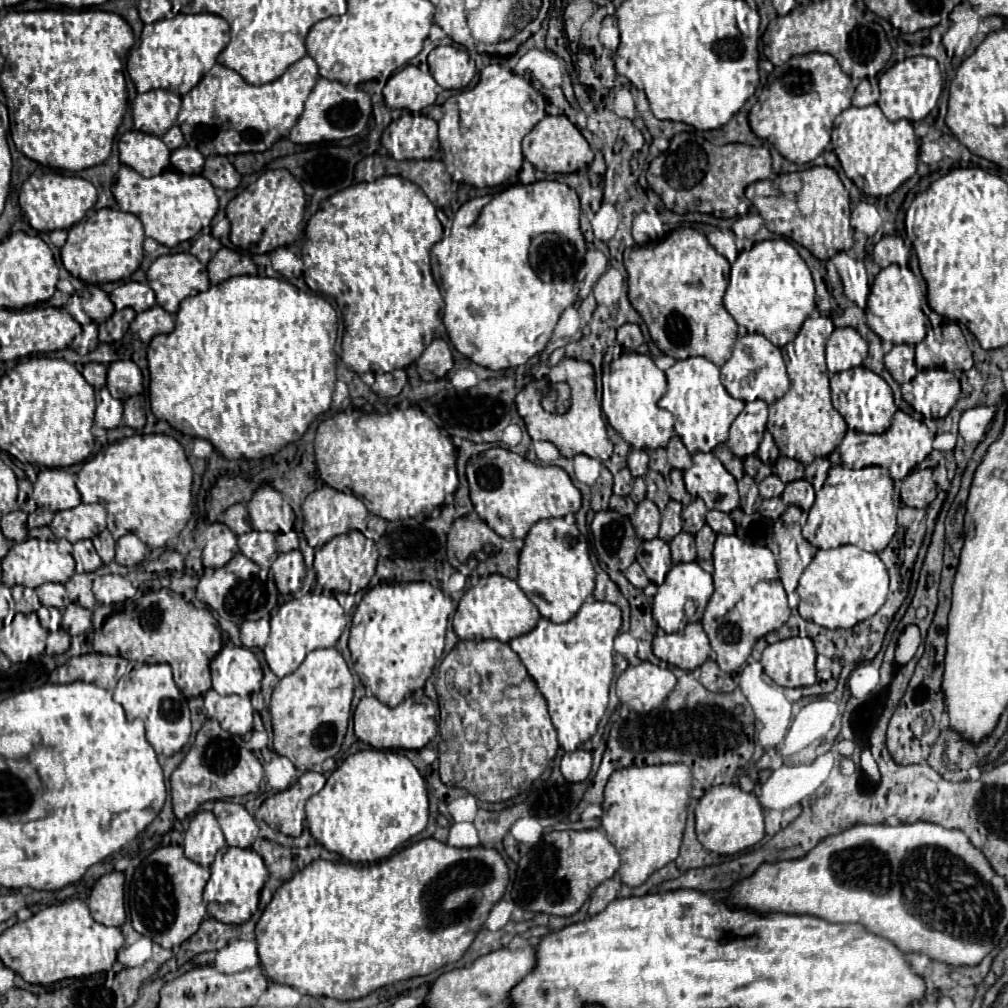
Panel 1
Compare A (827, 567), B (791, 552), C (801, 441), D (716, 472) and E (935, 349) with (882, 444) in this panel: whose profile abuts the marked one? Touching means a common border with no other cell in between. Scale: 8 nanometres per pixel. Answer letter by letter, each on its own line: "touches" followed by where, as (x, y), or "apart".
A: apart
B: apart
C: touches (842, 438)
D: apart
E: apart

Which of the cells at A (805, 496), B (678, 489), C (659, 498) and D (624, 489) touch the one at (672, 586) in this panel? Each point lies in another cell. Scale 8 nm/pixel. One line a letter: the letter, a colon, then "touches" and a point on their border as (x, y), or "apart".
A: apart
B: apart
C: apart
D: apart

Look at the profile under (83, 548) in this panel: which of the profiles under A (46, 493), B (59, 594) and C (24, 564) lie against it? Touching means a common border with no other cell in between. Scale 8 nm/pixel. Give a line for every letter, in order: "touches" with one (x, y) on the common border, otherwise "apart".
A: apart
B: apart
C: touches (73, 560)

